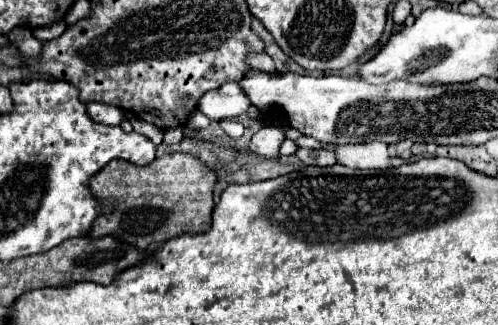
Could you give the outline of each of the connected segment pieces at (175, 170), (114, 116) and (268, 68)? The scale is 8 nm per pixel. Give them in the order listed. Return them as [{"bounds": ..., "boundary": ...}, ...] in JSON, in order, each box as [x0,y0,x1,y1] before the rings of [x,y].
[{"bounds":[91,152,215,250],"boundary":[[[173,152],[155,158],[145,166],[137,166],[127,160],[111,160],[97,176],[91,178],[93,194],[97,194],[107,206],[105,214],[95,220],[91,236],[119,236],[121,242],[131,242],[139,250],[145,250],[151,242],[163,244],[187,232],[207,232],[215,208],[215,184],[215,170],[205,166],[195,154]]]},{"bounds":[87,102,125,126],"boundary":[[[89,102],[87,104],[87,114],[91,116],[91,120],[95,120],[99,124],[115,124],[115,126],[119,126],[121,120],[125,120],[123,110],[119,110],[115,106],[101,104],[101,102]]]},{"bounds":[247,54,275,72],"boundary":[[[251,54],[247,58],[249,66],[253,66],[255,70],[263,70],[263,72],[275,72],[275,64],[271,60],[269,54]]]}]

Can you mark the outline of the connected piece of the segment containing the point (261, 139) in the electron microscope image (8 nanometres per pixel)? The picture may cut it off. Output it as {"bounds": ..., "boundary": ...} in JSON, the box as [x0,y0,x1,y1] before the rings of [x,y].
{"bounds":[251,126,287,158],"boundary":[[[263,126],[259,132],[255,132],[255,136],[251,138],[251,152],[265,156],[265,158],[277,158],[279,148],[285,140],[287,128],[285,126]]]}

